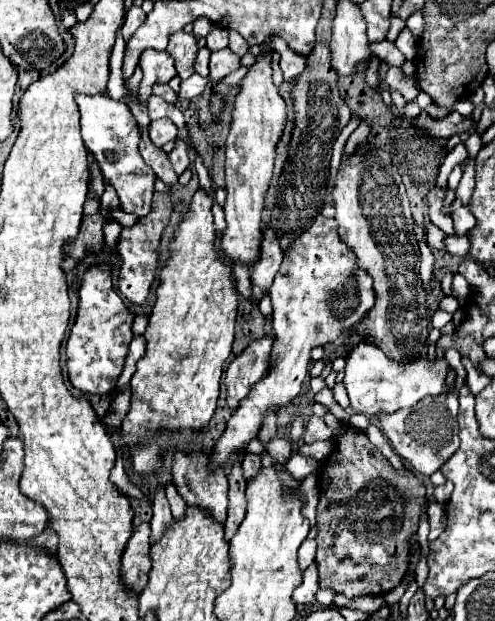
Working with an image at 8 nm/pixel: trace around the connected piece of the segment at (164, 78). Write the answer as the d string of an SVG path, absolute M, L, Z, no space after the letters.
M144 49L142 55L140 55L140 67L144 69L144 79L140 81L142 103L146 103L148 97L152 95L152 85L154 83L168 83L168 79L172 75L176 75L174 59L166 51Z

